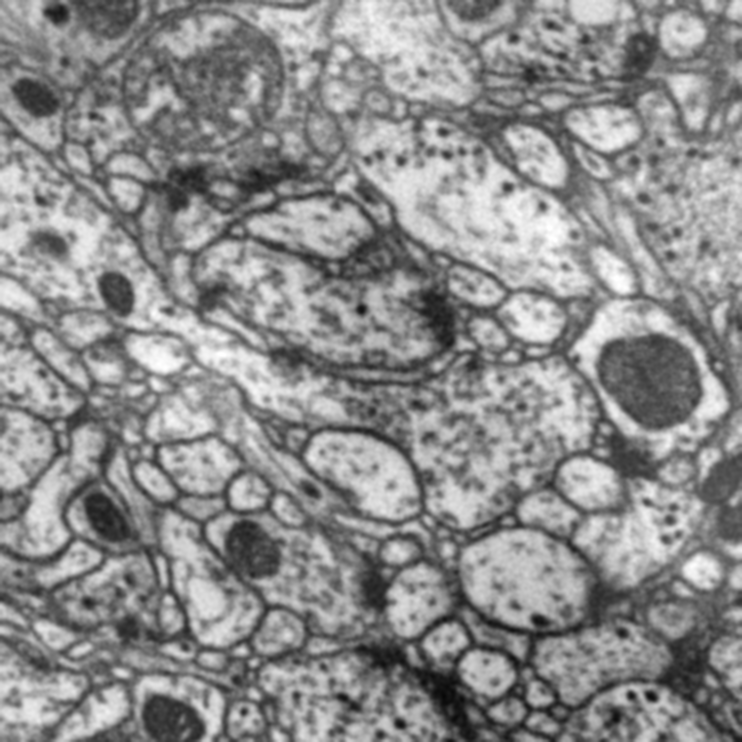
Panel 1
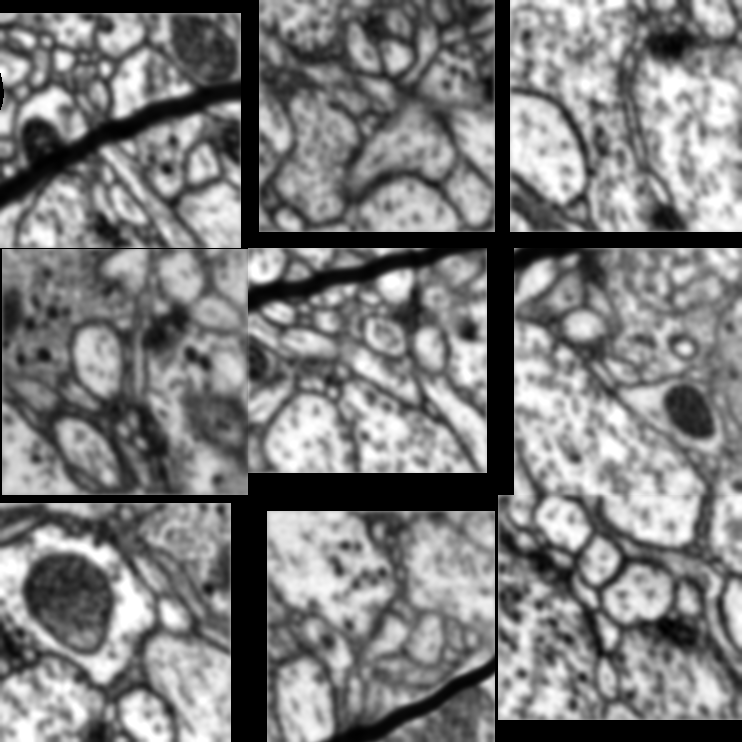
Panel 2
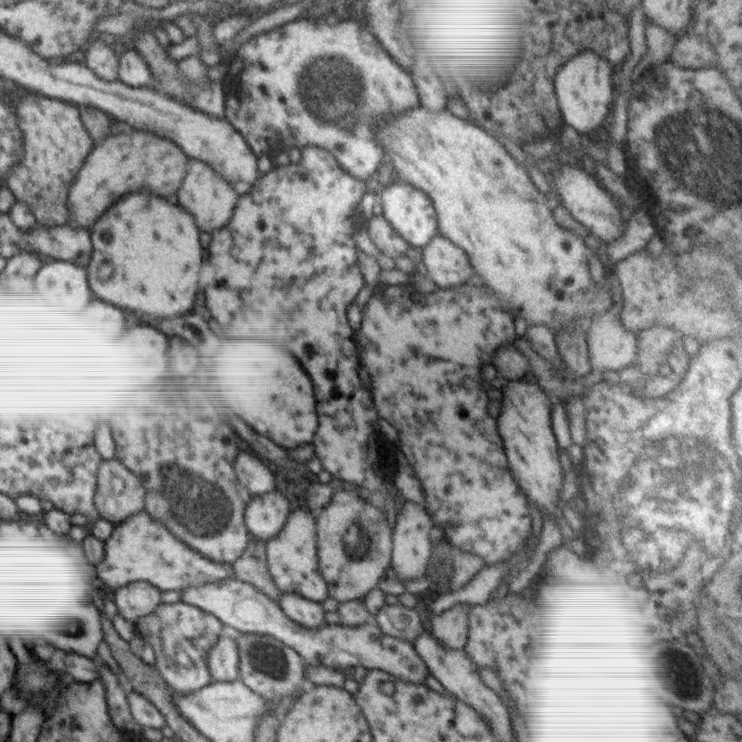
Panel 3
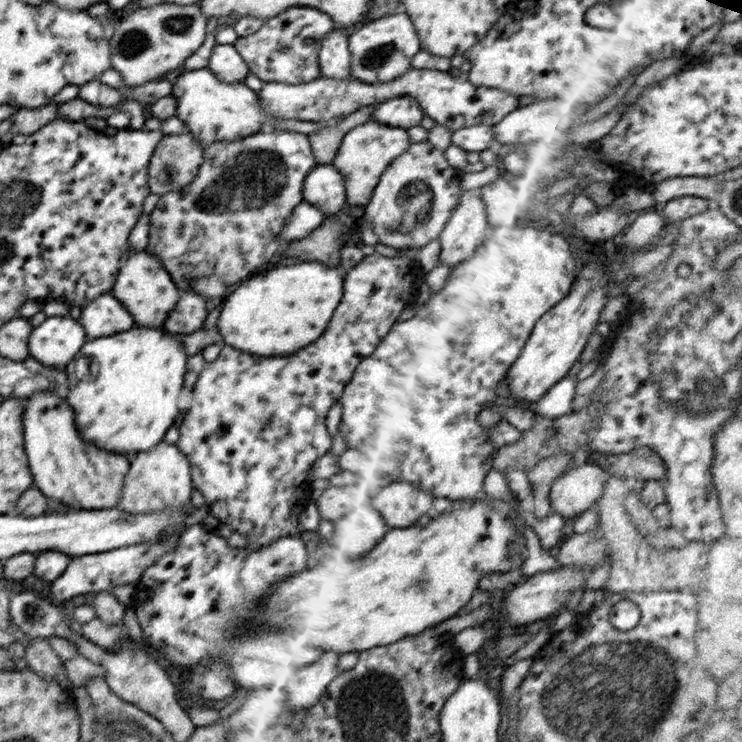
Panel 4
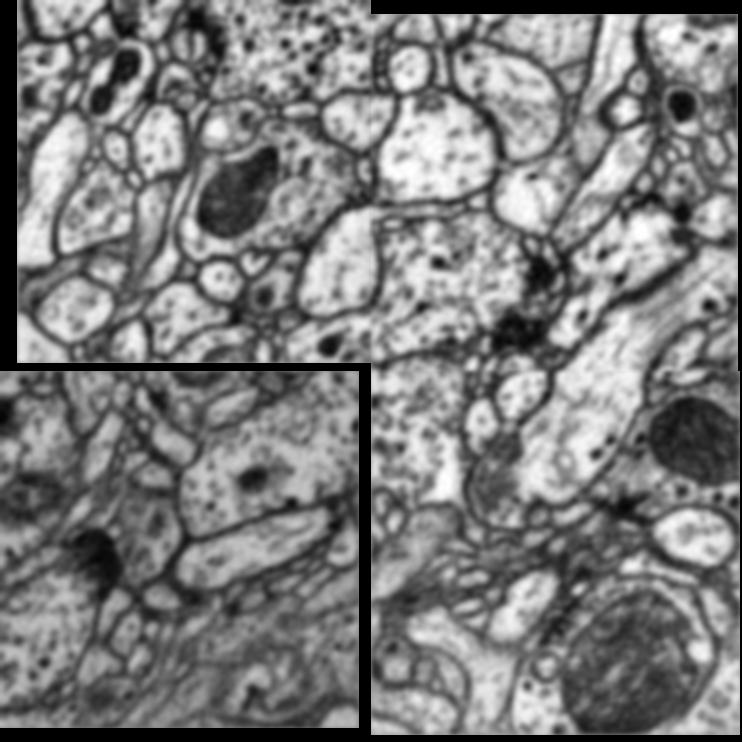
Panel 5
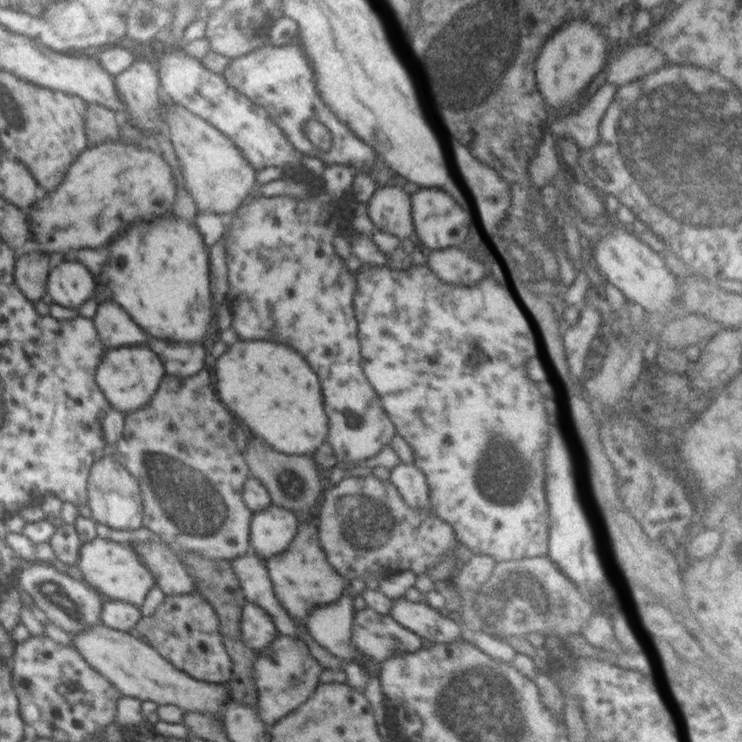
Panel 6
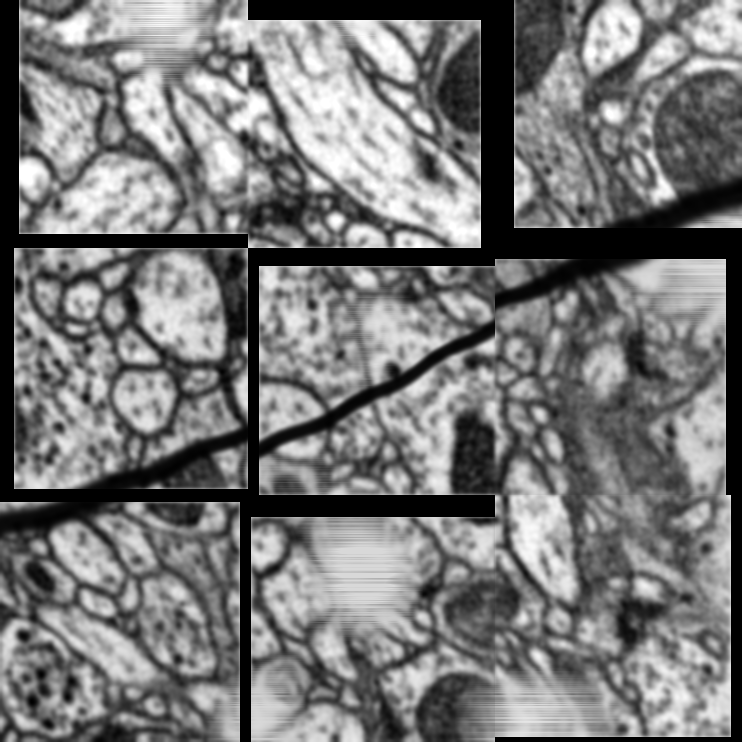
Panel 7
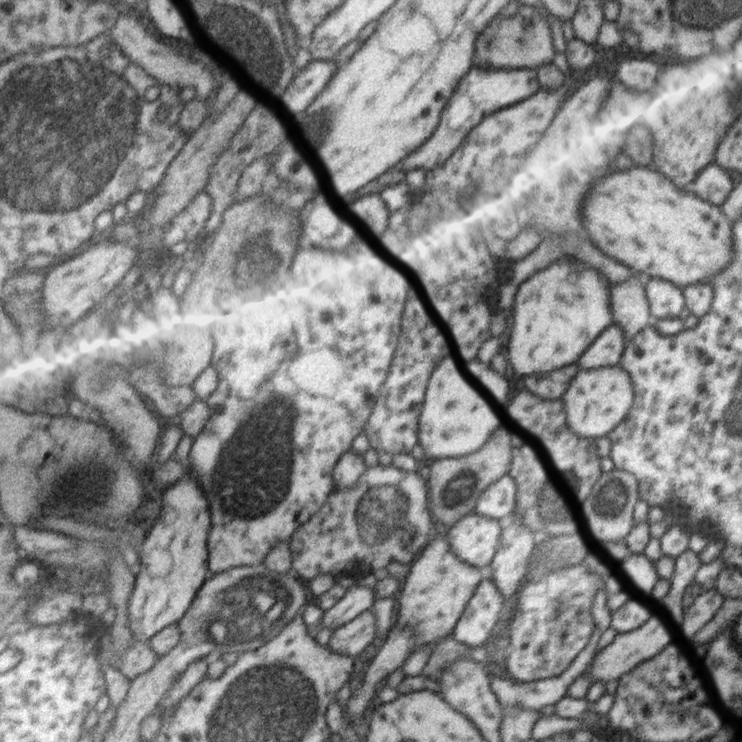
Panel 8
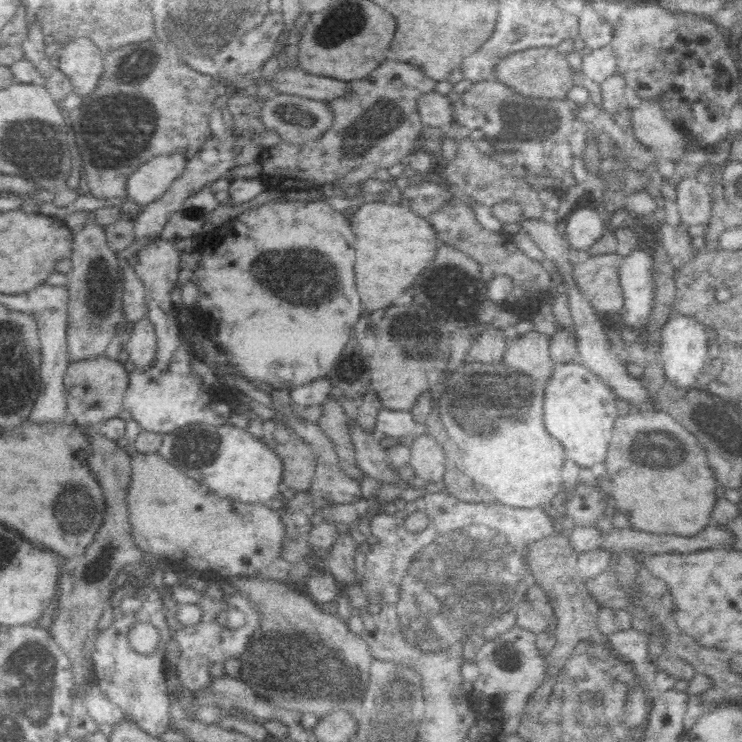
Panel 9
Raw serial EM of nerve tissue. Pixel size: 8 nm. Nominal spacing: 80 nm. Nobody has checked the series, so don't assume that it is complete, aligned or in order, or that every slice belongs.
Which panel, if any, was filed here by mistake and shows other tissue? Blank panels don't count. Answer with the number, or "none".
9

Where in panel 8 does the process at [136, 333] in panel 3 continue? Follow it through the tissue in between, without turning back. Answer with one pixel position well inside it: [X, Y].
[595, 402]

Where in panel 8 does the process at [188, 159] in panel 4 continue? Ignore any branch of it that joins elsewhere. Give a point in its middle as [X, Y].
[606, 515]

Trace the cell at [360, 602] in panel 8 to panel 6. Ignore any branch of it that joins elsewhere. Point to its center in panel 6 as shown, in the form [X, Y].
[419, 617]

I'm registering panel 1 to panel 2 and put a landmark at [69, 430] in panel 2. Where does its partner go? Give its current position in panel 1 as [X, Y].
[548, 163]

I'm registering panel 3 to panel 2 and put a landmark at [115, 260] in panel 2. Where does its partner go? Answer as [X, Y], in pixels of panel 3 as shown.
[605, 3]

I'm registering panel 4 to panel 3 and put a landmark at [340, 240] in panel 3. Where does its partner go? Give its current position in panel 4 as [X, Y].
[301, 477]

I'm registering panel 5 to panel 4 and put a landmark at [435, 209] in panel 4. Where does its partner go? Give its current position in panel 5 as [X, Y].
[195, 384]

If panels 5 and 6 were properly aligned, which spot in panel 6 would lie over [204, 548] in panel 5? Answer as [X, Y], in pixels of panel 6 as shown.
[565, 538]

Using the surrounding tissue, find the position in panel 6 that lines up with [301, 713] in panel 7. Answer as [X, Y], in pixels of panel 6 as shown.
[308, 698]

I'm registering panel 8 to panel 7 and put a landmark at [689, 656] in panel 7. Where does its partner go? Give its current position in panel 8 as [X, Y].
[29, 674]

